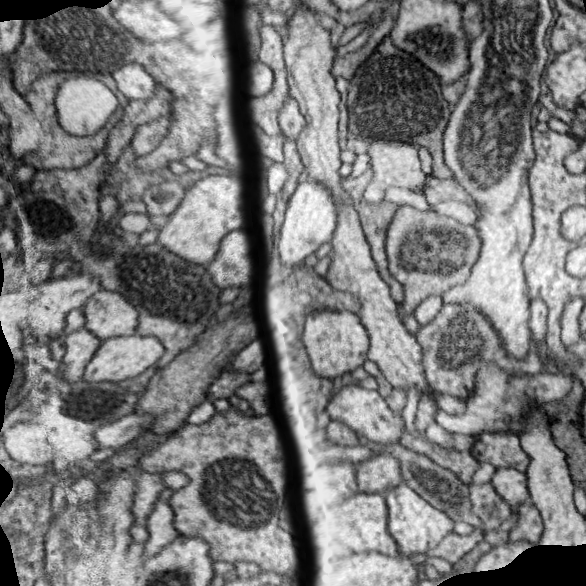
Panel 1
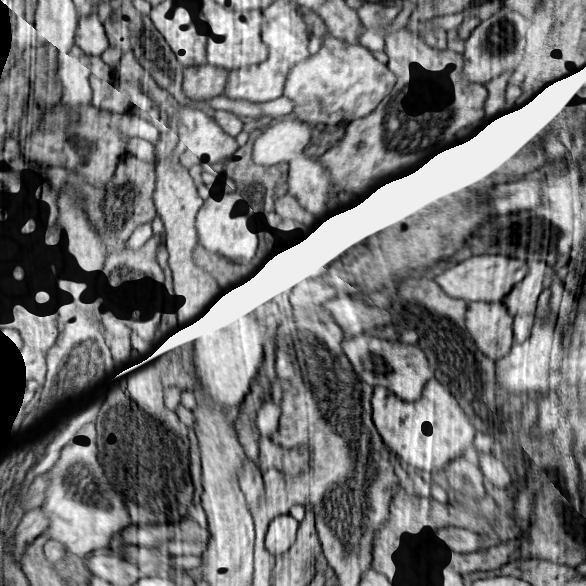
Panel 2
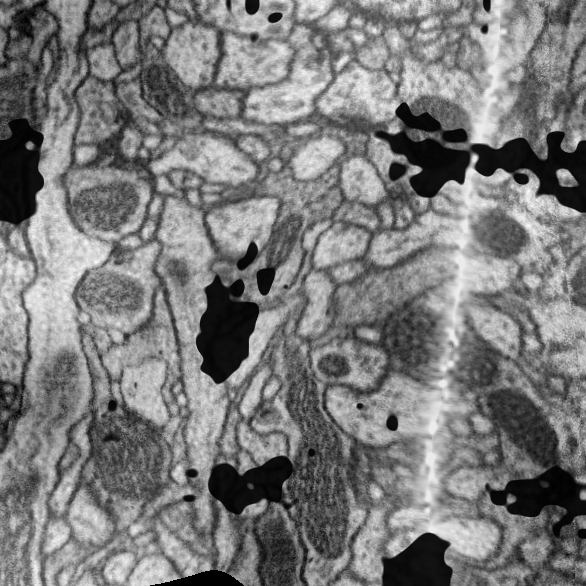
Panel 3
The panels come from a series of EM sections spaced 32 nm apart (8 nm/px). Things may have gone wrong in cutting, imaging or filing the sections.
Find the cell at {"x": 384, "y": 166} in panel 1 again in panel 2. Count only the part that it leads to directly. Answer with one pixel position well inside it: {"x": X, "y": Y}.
{"x": 143, "y": 380}

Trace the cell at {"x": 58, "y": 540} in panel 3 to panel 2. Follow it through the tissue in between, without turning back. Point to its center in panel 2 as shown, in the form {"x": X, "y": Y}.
{"x": 33, "y": 525}

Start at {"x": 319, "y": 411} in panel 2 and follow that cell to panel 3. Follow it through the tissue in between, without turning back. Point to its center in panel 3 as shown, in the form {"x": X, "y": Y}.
{"x": 317, "y": 488}

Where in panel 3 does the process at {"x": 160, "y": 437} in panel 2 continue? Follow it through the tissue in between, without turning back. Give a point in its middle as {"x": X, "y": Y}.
{"x": 131, "y": 463}

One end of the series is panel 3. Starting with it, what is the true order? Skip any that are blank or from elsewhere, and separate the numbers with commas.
3, 1, 2

